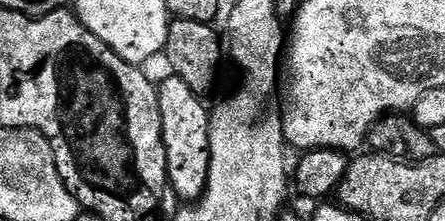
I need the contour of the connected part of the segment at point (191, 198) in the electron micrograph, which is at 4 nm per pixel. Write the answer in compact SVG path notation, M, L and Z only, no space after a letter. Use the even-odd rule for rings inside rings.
M176 74L157 88L157 108L160 127L163 129L163 149L167 168L171 171L170 187L174 188L180 201L195 202L207 191L207 171L211 169L211 130L209 108Z

